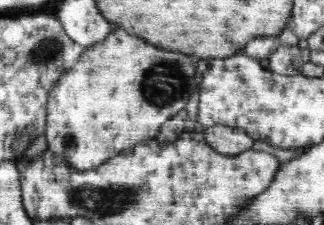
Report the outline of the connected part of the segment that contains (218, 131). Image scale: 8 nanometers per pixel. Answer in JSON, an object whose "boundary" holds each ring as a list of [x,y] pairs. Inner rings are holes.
{"boundary":[[[211,125],[203,132],[206,141],[214,150],[221,151],[222,154],[238,154],[245,150],[252,149],[254,139],[243,129],[230,127],[227,125]]]}

